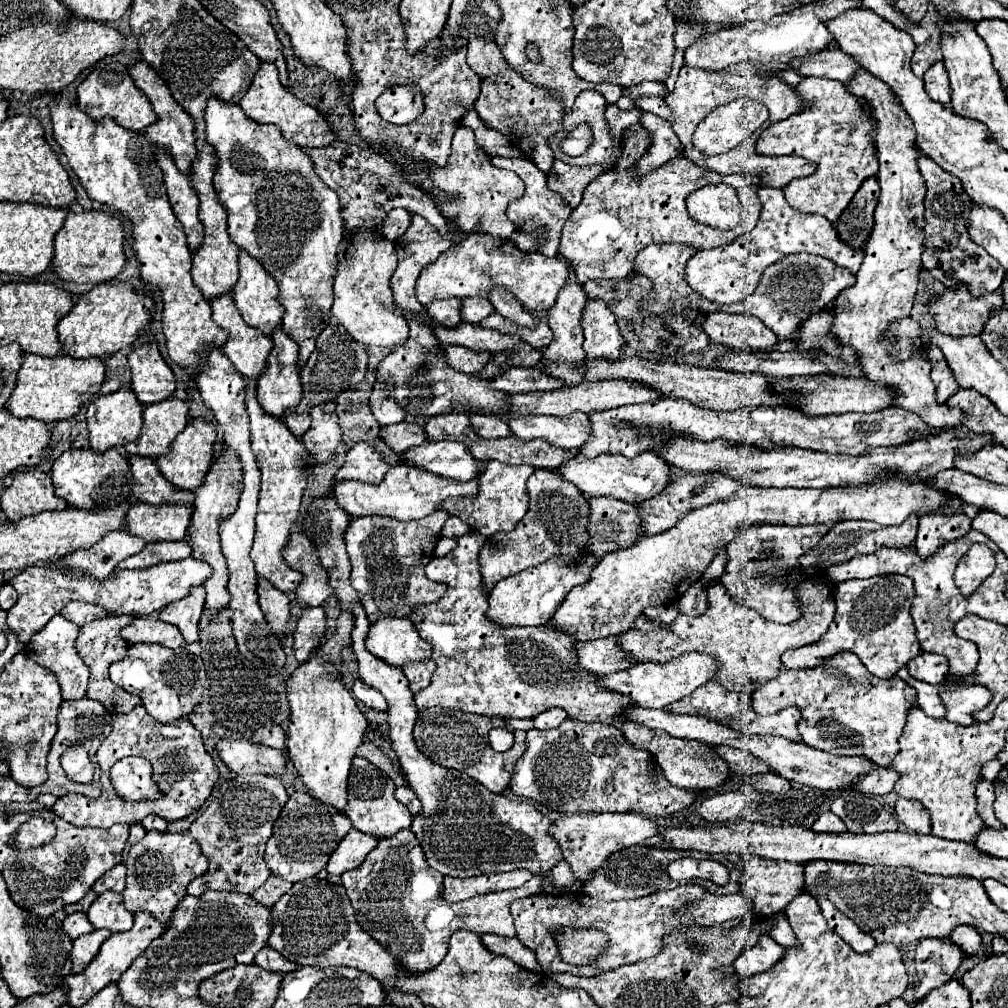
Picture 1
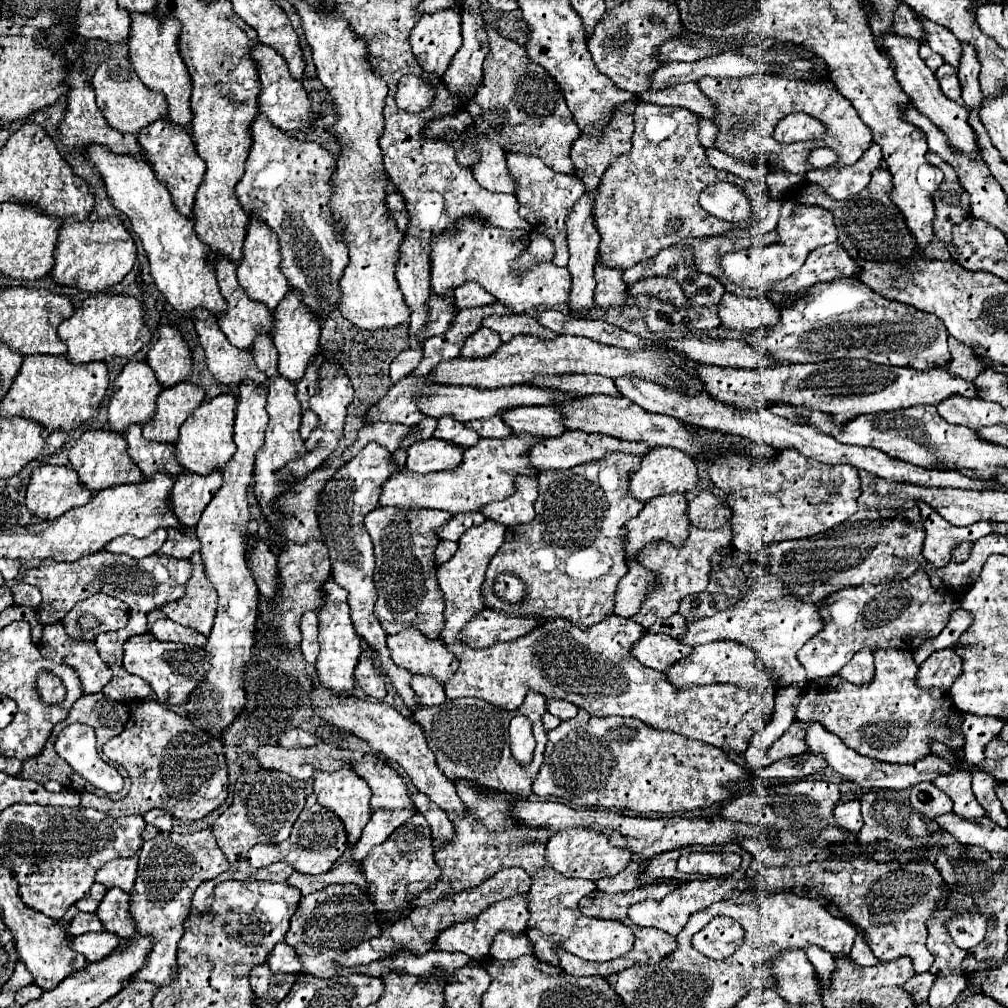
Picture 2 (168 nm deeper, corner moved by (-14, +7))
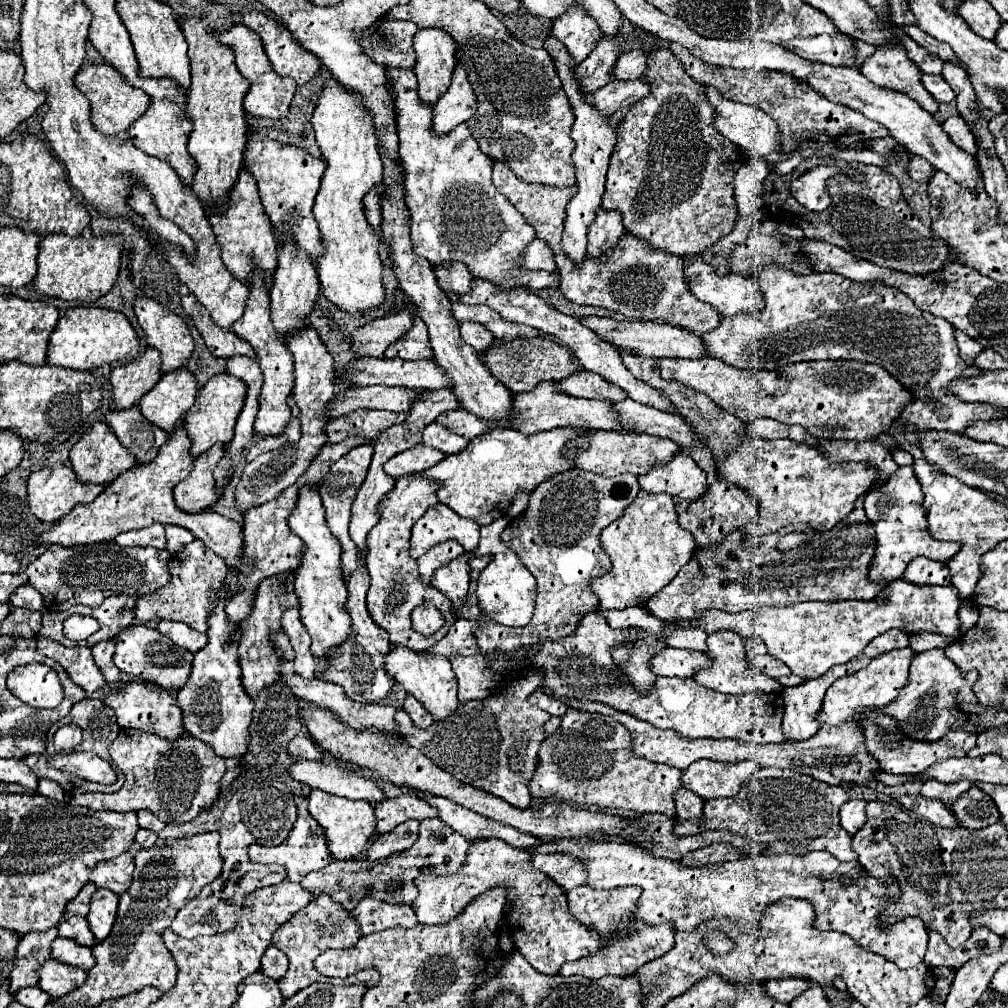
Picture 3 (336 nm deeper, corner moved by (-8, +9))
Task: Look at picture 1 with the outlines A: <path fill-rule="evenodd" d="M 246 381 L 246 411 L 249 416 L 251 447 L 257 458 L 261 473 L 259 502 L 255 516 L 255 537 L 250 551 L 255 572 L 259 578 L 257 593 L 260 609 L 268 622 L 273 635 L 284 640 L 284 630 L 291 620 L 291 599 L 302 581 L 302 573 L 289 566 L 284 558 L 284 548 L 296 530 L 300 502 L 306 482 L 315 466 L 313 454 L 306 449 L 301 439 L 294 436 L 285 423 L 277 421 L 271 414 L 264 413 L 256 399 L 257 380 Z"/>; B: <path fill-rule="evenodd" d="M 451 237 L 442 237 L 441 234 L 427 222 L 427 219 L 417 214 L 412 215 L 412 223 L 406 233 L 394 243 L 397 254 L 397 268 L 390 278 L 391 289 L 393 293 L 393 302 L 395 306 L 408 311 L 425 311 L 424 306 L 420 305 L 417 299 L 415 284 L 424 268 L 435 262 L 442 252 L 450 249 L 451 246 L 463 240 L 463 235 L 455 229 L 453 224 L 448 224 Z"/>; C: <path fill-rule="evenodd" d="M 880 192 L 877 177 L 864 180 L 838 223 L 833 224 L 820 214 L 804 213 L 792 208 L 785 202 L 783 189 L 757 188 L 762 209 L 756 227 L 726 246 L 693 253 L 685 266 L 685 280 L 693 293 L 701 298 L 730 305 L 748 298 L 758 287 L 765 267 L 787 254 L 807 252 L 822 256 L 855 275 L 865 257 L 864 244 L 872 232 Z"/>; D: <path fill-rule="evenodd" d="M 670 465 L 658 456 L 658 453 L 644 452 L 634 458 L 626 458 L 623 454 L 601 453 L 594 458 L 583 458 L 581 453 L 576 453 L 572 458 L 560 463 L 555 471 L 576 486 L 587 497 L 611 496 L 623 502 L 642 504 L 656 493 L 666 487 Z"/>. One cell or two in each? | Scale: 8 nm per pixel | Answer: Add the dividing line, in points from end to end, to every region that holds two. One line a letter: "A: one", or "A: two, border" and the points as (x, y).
A: two, border (259, 579), (263, 578), (269, 581), (277, 589), (289, 596)
B: one
C: two, border (834, 224), (837, 234), (844, 241), (855, 247), (863, 248)
D: one

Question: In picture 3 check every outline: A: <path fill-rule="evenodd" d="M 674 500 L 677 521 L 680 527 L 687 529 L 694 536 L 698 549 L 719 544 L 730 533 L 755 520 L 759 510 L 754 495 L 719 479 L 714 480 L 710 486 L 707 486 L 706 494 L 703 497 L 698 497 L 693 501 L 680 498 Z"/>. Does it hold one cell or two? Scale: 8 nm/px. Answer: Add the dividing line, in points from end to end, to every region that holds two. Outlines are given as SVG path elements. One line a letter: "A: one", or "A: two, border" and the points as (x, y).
A: one

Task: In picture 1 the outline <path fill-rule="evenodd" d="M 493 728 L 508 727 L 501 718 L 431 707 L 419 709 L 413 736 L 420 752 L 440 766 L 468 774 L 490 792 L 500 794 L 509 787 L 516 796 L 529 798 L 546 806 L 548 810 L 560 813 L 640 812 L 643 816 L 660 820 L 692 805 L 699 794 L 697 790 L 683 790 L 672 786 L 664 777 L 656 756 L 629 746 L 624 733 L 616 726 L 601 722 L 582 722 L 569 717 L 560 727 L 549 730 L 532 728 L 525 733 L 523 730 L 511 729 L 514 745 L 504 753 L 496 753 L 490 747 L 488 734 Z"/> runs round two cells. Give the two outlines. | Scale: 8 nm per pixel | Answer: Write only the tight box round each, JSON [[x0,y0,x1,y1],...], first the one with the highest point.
[[413,707,525,793],[509,717,699,820]]

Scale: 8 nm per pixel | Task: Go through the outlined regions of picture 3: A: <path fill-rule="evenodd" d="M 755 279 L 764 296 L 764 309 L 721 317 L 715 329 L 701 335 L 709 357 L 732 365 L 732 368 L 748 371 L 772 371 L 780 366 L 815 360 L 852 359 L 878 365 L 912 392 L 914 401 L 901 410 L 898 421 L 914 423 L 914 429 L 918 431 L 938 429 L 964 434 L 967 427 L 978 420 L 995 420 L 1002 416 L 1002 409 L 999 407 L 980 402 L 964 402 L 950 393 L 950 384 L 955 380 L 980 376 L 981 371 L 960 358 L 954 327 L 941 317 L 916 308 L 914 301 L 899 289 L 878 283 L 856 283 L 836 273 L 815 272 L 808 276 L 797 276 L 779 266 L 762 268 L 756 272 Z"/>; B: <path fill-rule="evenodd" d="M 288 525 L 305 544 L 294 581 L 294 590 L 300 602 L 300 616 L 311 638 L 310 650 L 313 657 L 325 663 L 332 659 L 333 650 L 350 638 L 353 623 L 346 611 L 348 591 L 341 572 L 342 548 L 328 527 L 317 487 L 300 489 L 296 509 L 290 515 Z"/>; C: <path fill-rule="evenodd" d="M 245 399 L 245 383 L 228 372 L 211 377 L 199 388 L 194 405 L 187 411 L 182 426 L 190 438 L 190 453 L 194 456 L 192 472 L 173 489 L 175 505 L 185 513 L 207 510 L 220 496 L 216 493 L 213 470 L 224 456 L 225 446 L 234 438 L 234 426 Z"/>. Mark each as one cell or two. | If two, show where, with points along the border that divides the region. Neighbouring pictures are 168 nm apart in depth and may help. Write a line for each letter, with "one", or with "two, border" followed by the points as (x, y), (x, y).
A: one
B: one
C: two, border (224, 446), (217, 443), (195, 457)

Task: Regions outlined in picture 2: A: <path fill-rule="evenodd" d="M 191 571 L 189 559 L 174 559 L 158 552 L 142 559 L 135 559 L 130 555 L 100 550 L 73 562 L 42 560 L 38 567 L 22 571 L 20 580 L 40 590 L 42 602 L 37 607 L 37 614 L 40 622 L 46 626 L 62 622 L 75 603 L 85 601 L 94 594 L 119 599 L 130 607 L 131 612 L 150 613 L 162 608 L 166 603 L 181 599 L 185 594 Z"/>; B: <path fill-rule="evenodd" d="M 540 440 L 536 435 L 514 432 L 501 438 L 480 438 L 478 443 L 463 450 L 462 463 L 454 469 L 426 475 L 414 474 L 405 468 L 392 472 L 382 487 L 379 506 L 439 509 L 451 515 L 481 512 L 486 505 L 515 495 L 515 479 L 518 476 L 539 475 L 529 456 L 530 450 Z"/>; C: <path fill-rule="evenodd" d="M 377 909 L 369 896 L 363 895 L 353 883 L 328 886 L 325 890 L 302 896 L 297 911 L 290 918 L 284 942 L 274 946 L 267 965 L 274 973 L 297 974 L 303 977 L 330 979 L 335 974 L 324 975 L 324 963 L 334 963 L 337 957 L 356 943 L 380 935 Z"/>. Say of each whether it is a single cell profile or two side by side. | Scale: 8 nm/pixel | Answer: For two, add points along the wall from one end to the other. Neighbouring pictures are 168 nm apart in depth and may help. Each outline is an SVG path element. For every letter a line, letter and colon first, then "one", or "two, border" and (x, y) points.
A: one
B: one
C: two, border (284, 942), (293, 950), (298, 958), (300, 966), (297, 973)

